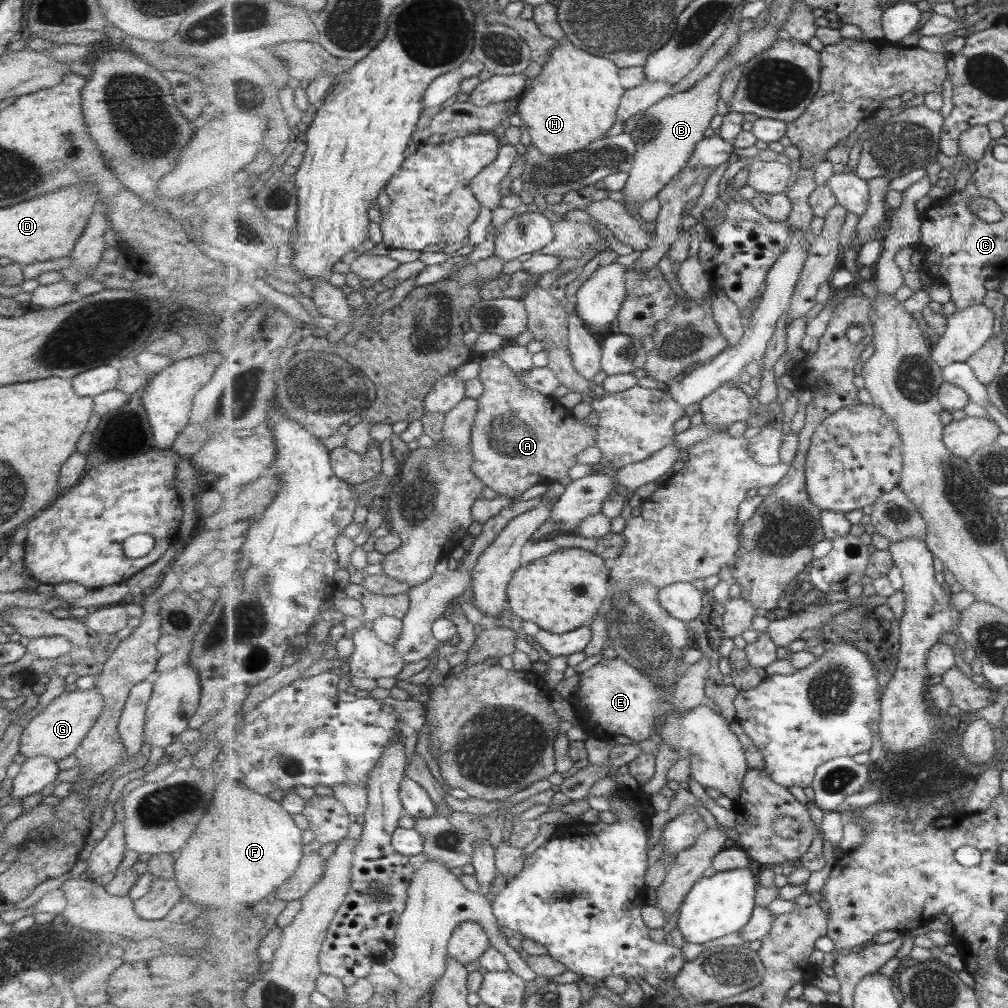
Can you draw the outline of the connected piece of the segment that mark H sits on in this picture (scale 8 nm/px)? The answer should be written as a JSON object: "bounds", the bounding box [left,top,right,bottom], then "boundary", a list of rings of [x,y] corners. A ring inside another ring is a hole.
{"bounds":[518,39,625,159],"boundary":[[[563,39],[550,52],[549,62],[541,75],[531,81],[518,105],[518,112],[533,146],[545,156],[560,159],[606,137],[606,132],[617,122],[617,110],[625,92],[615,62],[581,50]]]}

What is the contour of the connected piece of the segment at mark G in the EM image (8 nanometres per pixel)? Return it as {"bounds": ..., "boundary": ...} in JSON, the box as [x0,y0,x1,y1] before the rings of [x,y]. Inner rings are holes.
{"bounds":[18,689,103,761],"boundary":[[[93,689],[63,692],[23,727],[18,740],[18,752],[26,758],[45,755],[56,761],[73,754],[94,725],[102,707],[103,698]]]}

